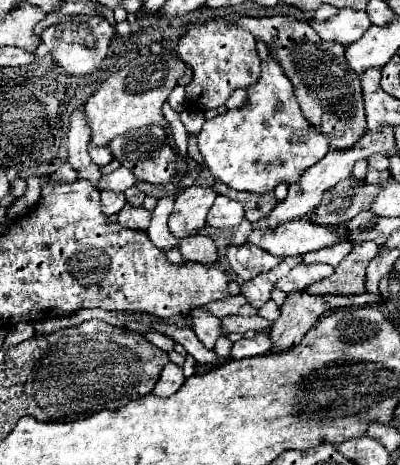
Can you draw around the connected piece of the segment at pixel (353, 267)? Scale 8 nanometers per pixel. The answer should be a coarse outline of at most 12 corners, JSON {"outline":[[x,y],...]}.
{"outline":[[364,241],[340,261],[310,295],[364,293],[366,265],[376,255],[376,243]]}

